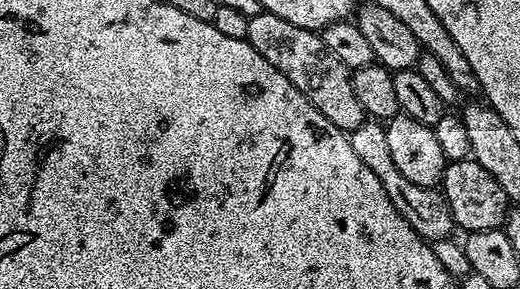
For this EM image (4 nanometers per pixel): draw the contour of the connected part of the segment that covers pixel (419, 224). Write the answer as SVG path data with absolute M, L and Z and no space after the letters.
M365 120L348 134L348 138L351 151L355 151L355 155L359 155L359 159L363 159L367 167L371 167L371 171L375 171L379 183L383 183L383 191L387 191L387 199L395 203L399 215L403 215L403 219L411 223L414 231L430 243L438 243L437 241L443 240L449 232L454 232L453 215L445 201L445 194L437 189L415 187L415 183L411 183L400 173L399 167L395 167L391 159L391 150L387 147L387 131L380 120Z

